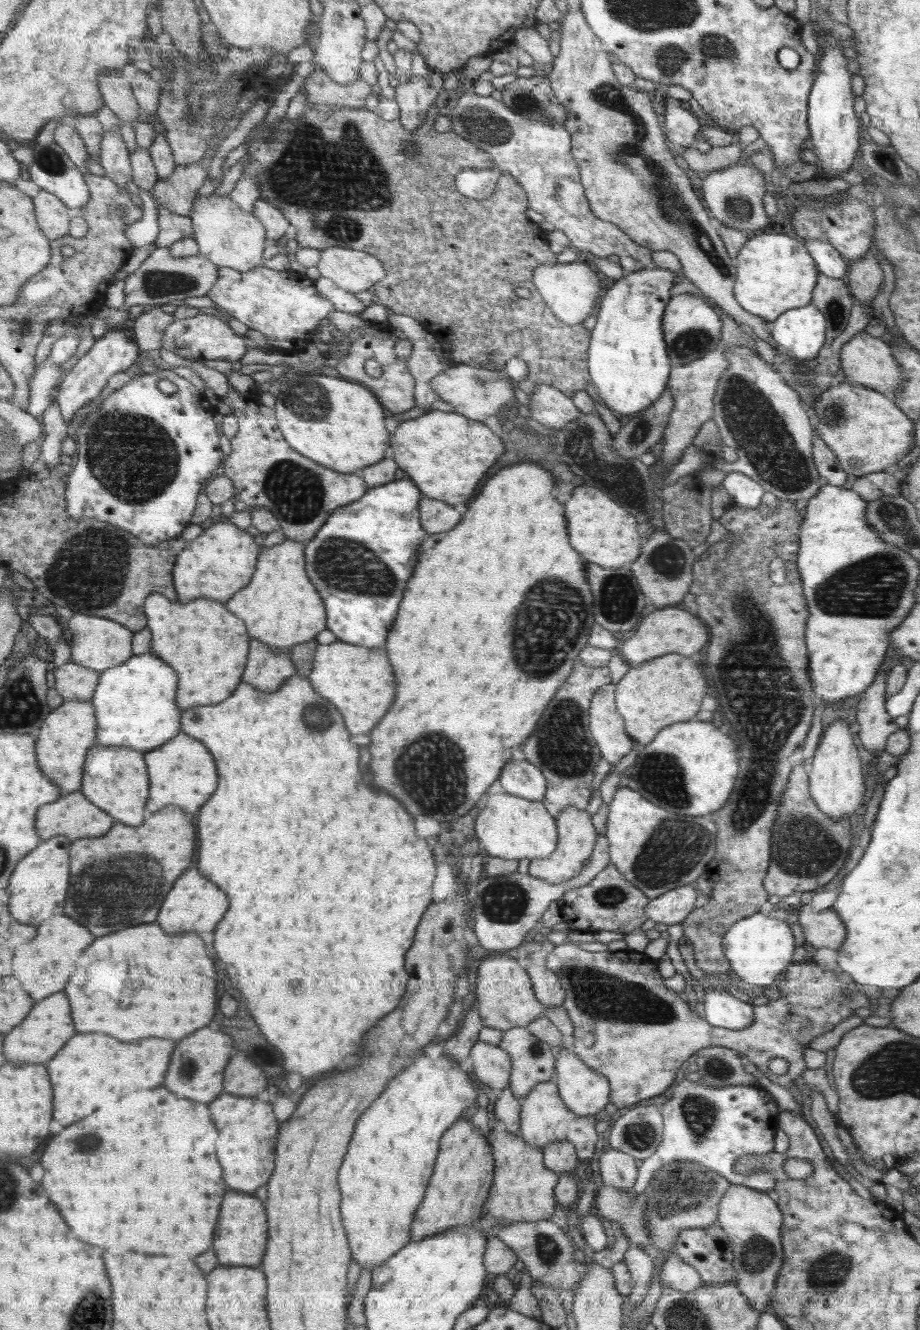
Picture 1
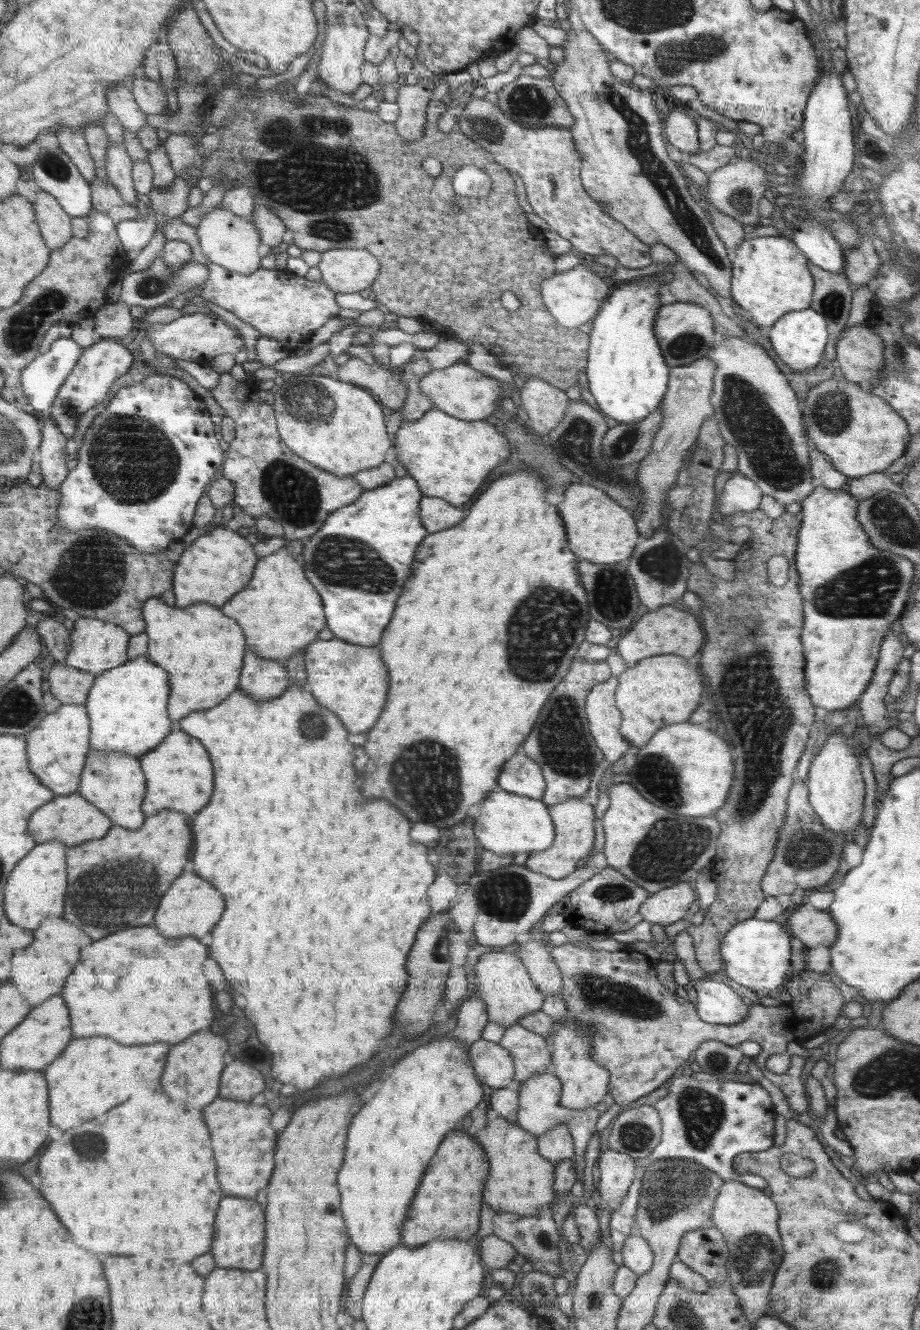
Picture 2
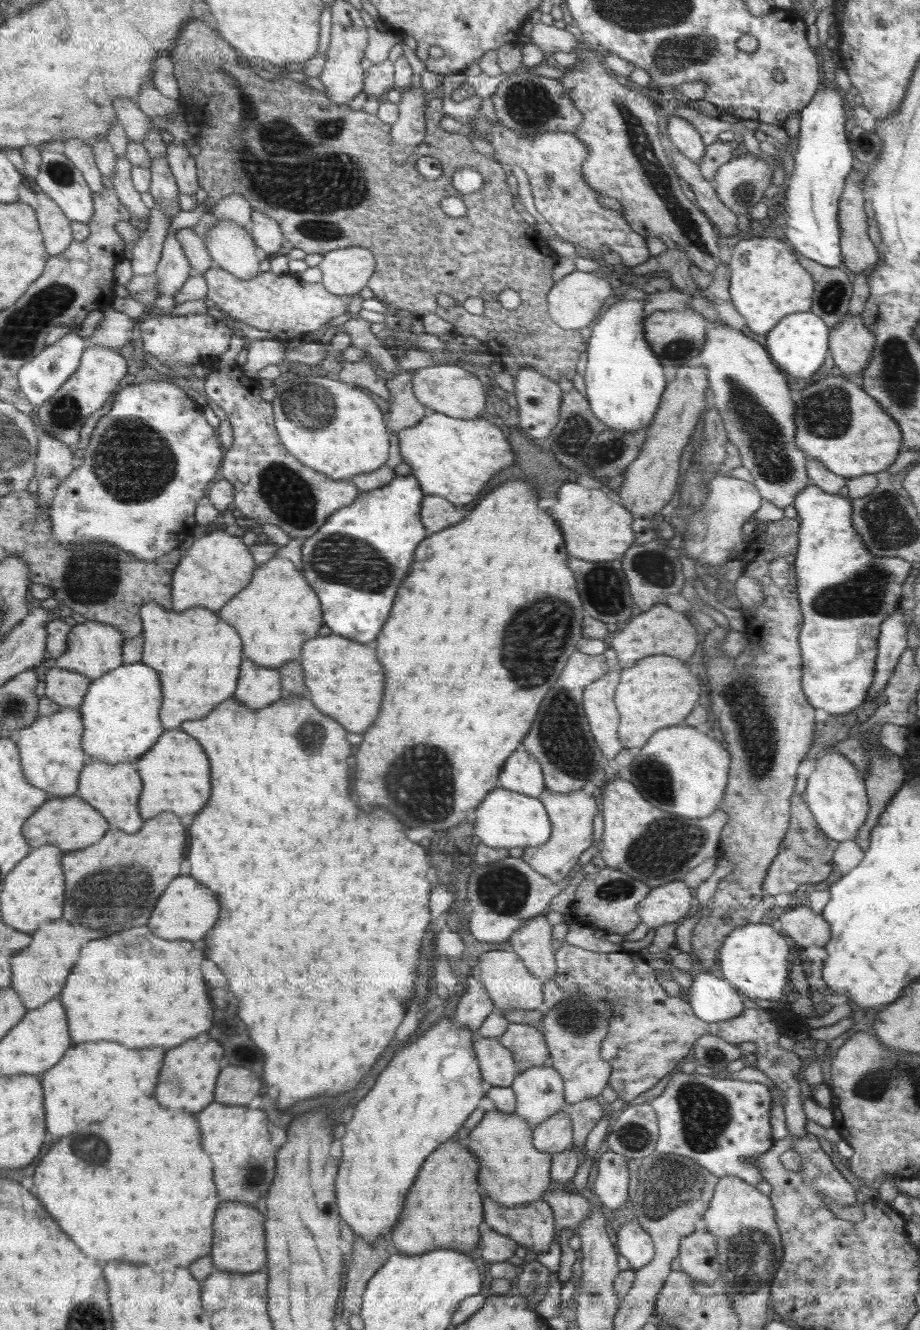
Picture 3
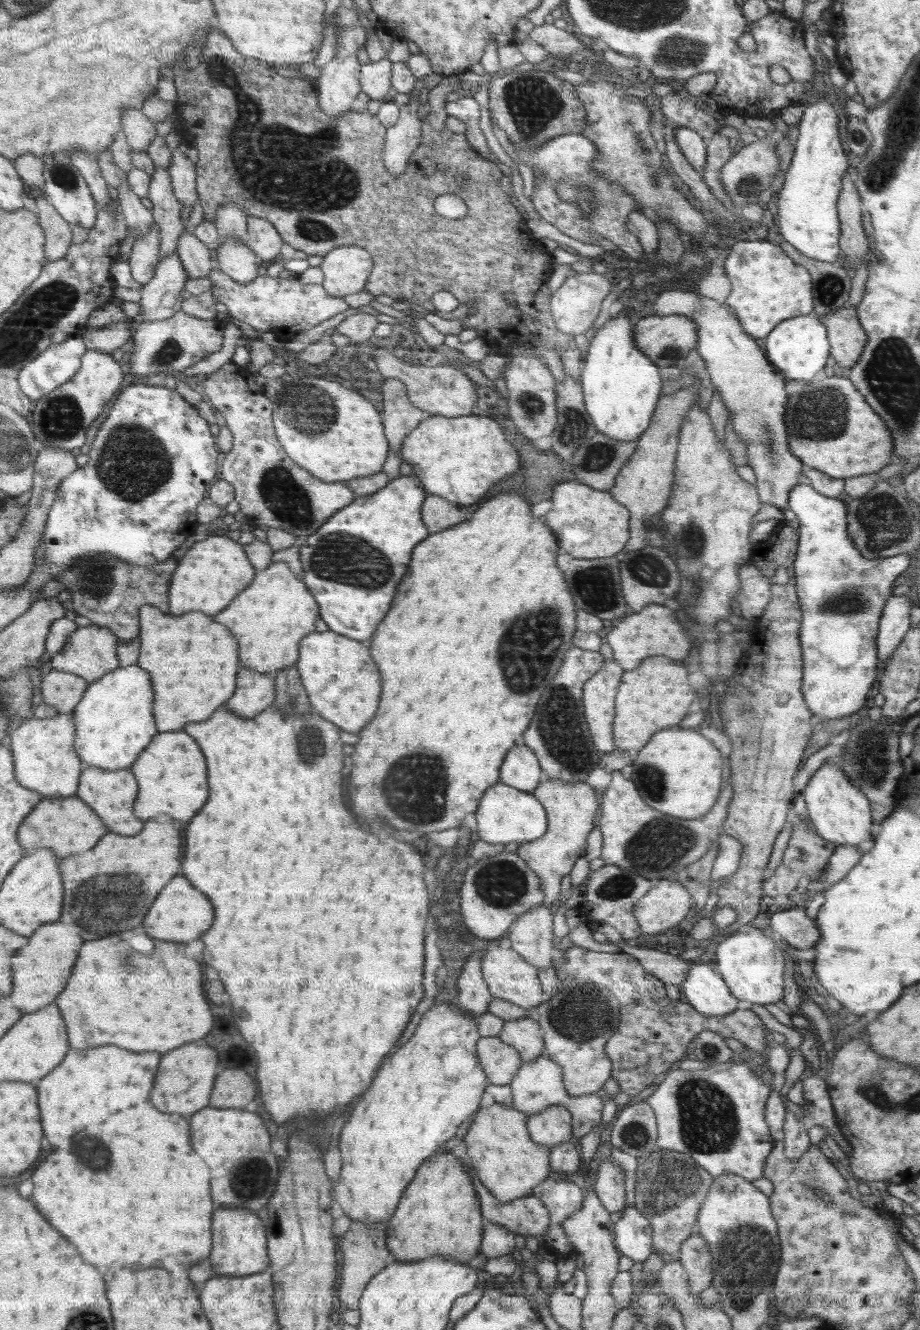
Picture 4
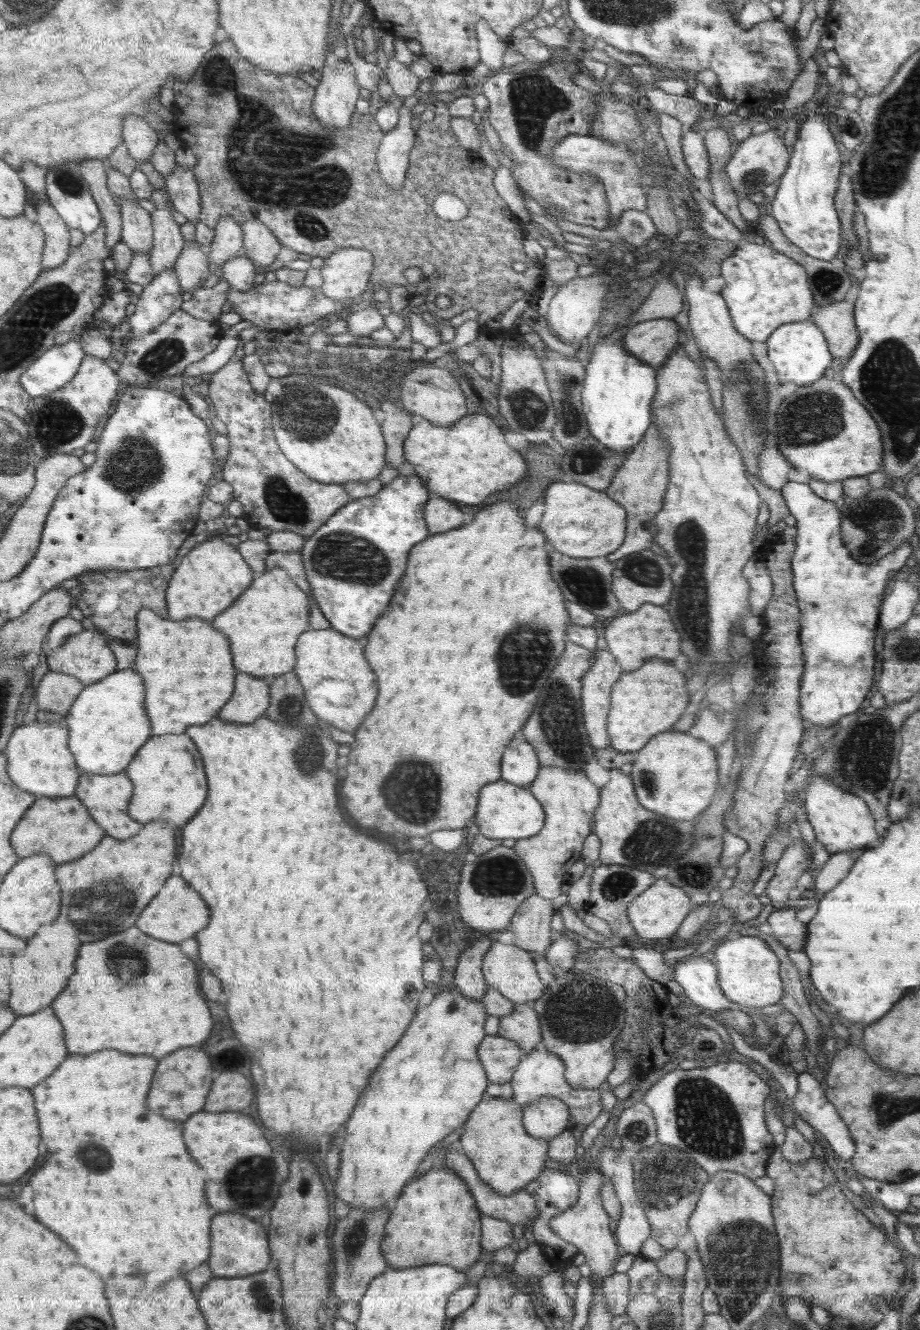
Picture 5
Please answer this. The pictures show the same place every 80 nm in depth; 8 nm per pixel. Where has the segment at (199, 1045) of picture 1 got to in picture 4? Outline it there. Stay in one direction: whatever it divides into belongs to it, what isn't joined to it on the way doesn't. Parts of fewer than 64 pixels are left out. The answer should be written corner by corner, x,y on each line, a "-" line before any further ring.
186,1044
178,1050
172,1050
170,1054
164,1054
162,1070
158,1070
158,1082
154,1082
154,1106
158,1106
158,1110
178,1112
186,1116
206,1108
208,1100
211,1100
212,1086
215,1086
216,1066
218,1052
210,1046

